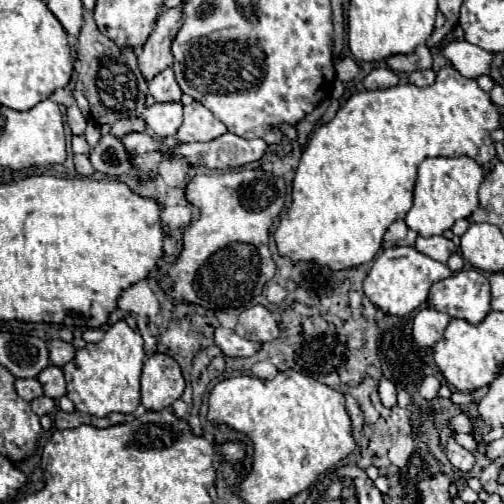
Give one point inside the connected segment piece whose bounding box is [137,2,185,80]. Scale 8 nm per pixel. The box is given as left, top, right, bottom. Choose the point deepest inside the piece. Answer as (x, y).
(154, 55)

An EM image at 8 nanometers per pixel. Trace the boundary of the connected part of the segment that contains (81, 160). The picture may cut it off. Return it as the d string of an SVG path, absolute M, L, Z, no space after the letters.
M75 154L75 170L81 174L81 176L91 176L95 172L95 168L91 166L89 158L83 156L83 154Z

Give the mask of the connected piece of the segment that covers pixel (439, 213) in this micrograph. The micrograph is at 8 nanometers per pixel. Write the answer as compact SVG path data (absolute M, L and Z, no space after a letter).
M425 158L419 164L419 178L415 184L415 202L405 216L405 224L419 236L439 236L449 230L455 220L471 216L479 206L479 186L485 170L471 158Z

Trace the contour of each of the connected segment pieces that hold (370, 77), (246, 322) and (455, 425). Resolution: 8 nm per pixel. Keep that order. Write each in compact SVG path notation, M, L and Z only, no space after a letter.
M379 66L379 68L373 68L365 78L363 78L363 86L365 90L385 90L385 88L391 88L391 86L397 86L399 84L399 78L393 70L385 68L385 66Z
M253 306L239 314L235 332L253 342L269 342L279 336L279 326L265 306Z
M461 412L461 414L453 416L449 424L451 424L451 428L453 428L455 432L465 432L465 434L473 432L473 420L471 420L465 412Z

